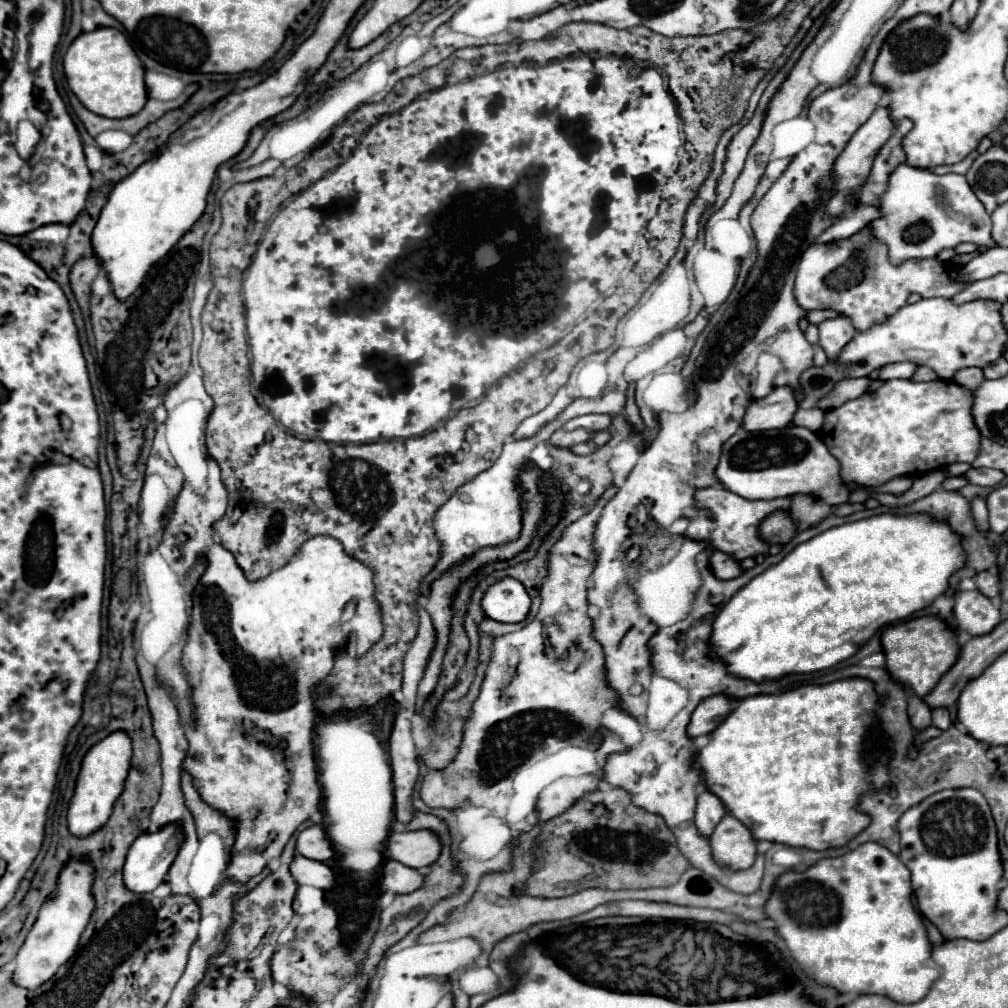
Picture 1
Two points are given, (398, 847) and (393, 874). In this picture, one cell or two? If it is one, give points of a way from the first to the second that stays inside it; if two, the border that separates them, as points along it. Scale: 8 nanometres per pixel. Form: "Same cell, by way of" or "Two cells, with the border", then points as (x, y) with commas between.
Two cells, with the border (386, 859), (400, 861), (400, 863), (403, 863), (408, 867), (418, 868), (419, 870), (422, 870)

